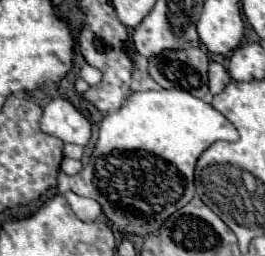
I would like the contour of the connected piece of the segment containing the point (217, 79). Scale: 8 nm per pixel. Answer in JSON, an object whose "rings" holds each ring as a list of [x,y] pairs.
{"rings":[[[212,62],[212,64],[210,64],[208,74],[210,74],[208,86],[210,86],[210,92],[212,92],[212,94],[220,94],[220,92],[226,88],[226,84],[230,82],[230,76],[228,76],[226,68],[224,68],[222,64],[218,64],[218,62]]]}

